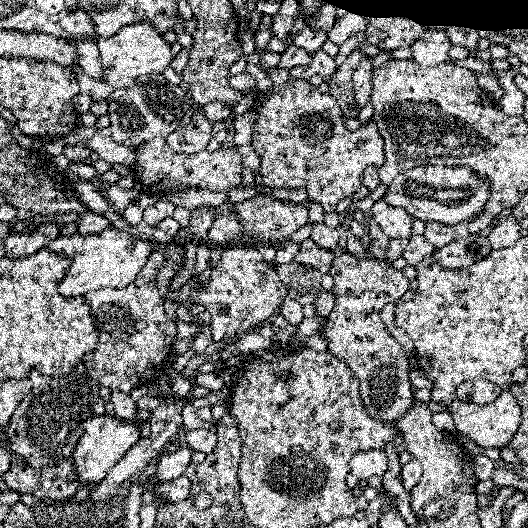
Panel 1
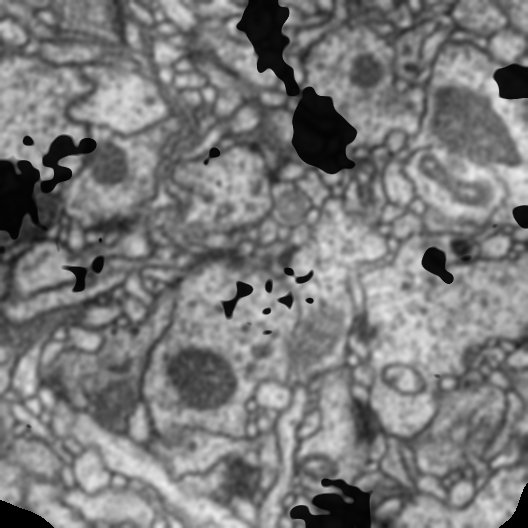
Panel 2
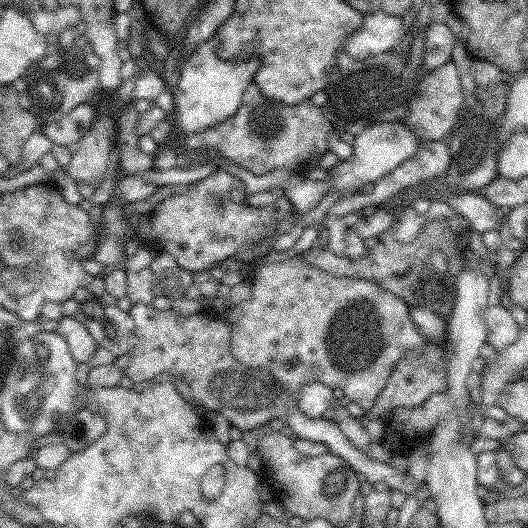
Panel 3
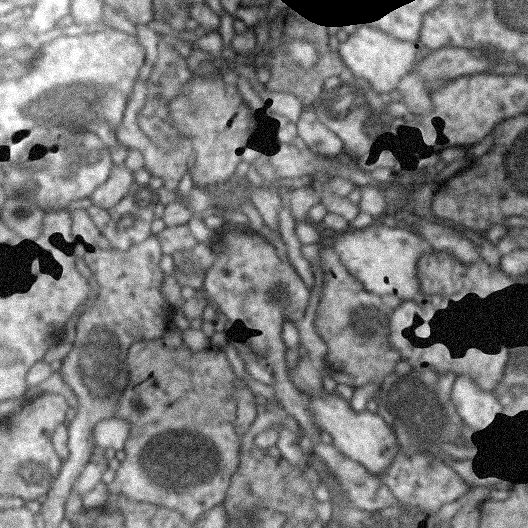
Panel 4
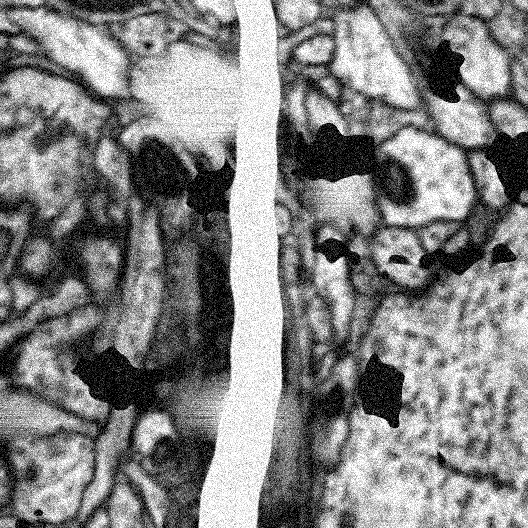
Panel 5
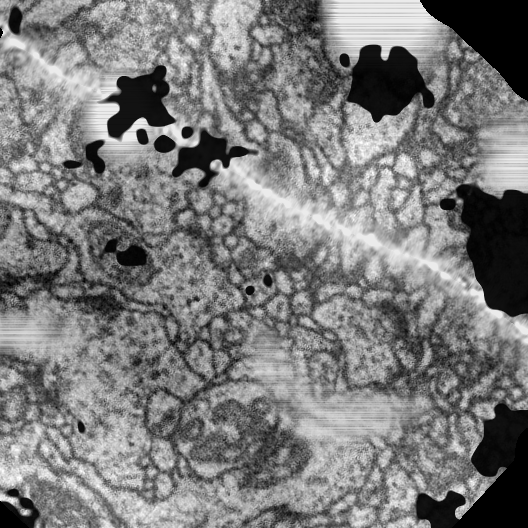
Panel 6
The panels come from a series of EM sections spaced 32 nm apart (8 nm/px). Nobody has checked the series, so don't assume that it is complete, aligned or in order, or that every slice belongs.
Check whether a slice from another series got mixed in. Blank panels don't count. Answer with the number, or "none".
5

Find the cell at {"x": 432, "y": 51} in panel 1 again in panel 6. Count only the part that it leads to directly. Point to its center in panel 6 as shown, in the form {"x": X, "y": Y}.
{"x": 358, "y": 517}

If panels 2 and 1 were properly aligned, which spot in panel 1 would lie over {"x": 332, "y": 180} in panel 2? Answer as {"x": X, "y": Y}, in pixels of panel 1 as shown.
{"x": 329, "y": 242}

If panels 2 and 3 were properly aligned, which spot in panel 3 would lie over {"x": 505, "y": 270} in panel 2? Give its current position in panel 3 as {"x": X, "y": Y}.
{"x": 64, "y": 479}

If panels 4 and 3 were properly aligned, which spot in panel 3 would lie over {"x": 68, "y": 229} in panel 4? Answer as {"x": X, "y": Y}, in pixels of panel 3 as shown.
{"x": 105, "y": 390}

